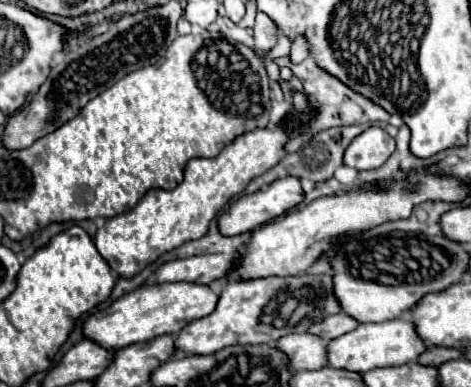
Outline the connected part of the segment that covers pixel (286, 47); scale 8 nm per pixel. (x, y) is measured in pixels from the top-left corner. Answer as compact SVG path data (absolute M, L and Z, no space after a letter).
M280 35L278 37L278 43L274 45L274 49L270 49L268 51L268 59L278 59L278 57L284 57L284 55L288 55L290 53L290 39L288 37L284 37L284 35Z

